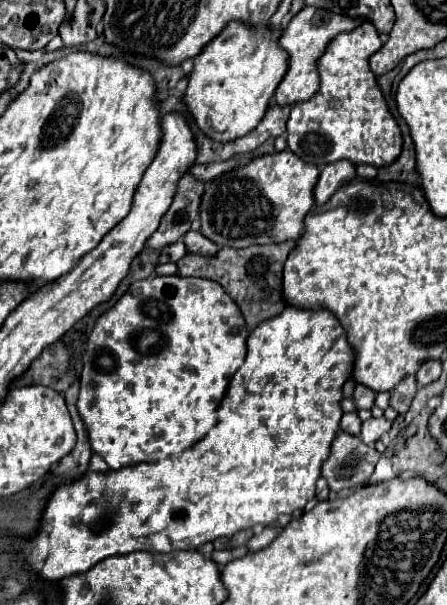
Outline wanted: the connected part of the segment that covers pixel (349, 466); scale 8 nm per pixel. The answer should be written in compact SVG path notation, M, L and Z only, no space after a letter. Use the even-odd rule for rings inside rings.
M337 432L321 476L327 478L331 492L339 492L341 488L359 488L373 474L377 460L379 452L373 446L363 444L359 436Z

